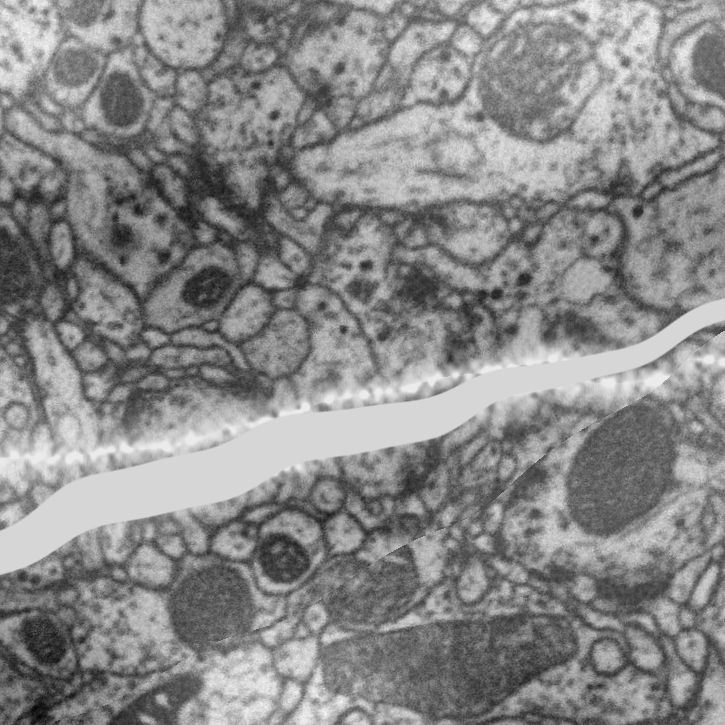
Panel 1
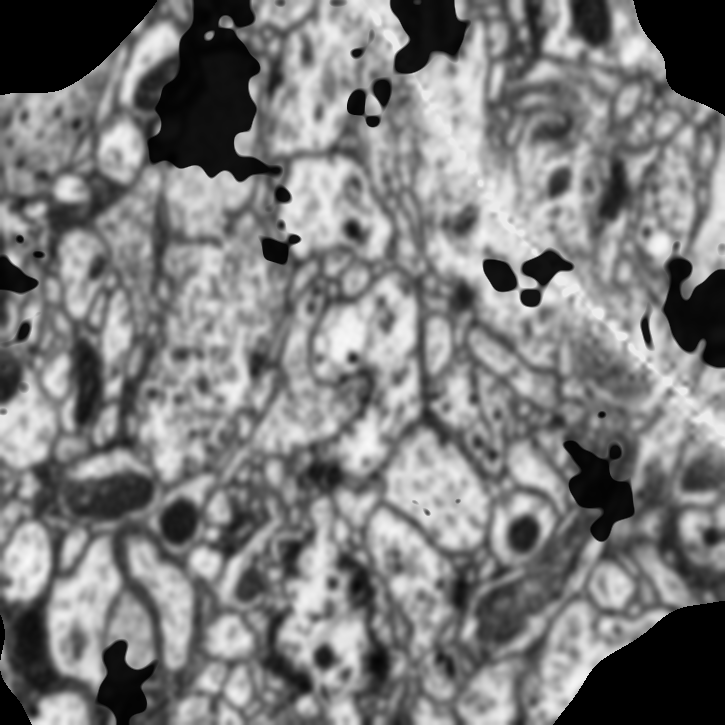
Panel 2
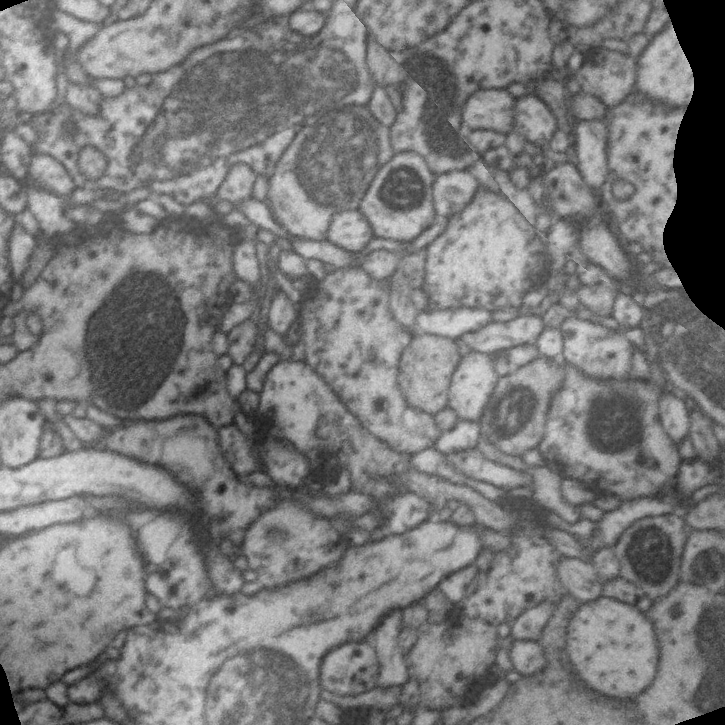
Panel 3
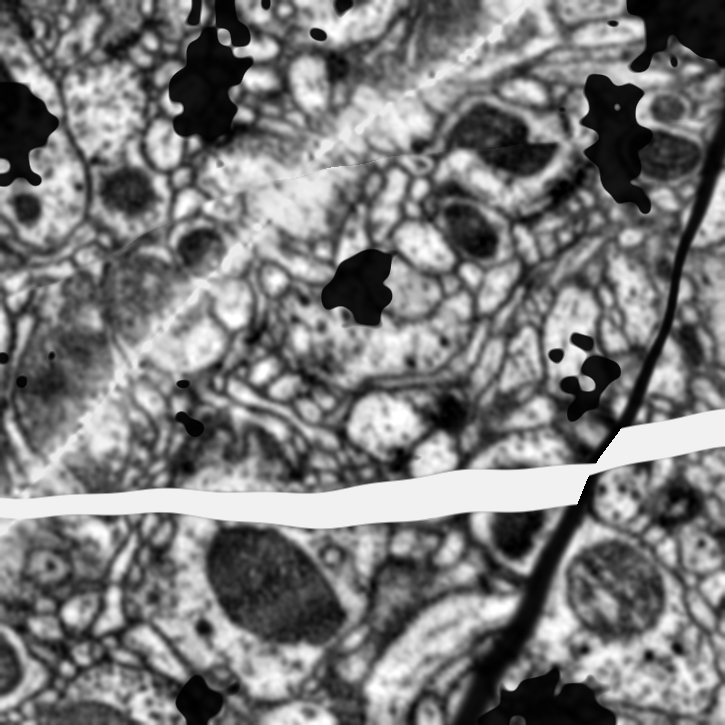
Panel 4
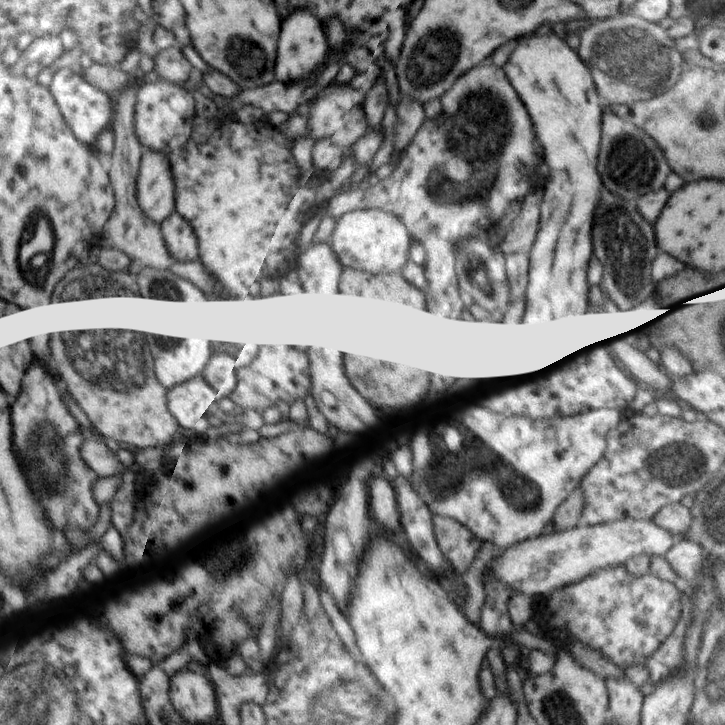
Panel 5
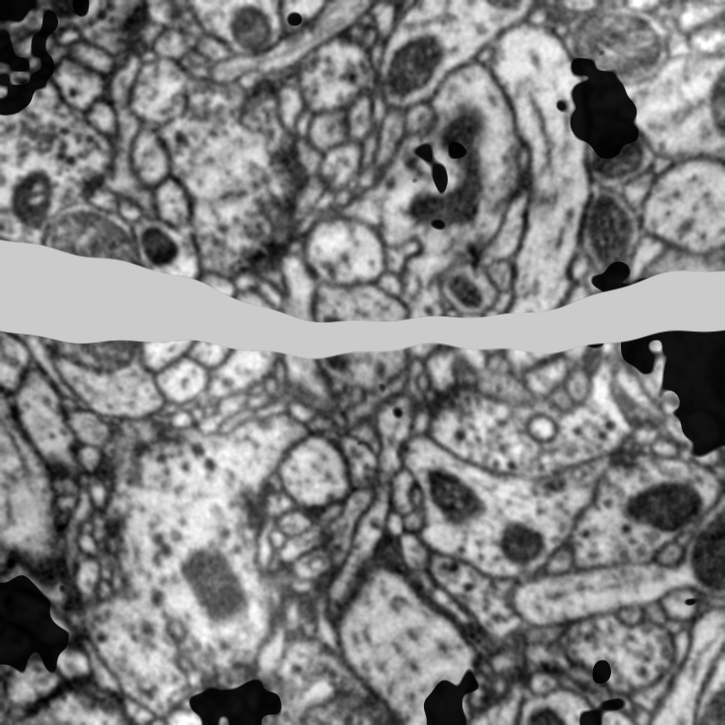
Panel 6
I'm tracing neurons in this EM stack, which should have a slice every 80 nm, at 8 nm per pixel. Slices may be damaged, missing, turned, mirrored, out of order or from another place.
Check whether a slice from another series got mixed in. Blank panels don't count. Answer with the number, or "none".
2

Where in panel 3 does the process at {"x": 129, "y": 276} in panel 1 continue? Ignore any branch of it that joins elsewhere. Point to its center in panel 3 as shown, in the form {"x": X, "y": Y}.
{"x": 607, "y": 434}

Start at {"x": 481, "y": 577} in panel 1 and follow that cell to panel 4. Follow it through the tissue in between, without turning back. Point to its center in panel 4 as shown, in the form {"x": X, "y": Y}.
{"x": 147, "y": 397}

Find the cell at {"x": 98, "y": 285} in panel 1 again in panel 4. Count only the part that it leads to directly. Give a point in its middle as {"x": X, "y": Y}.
{"x": 413, "y": 125}

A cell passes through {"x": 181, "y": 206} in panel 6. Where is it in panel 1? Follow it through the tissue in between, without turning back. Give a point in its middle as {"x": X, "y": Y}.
{"x": 235, "y": 541}

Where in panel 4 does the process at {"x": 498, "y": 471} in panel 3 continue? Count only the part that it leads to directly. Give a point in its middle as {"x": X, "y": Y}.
{"x": 501, "y": 281}

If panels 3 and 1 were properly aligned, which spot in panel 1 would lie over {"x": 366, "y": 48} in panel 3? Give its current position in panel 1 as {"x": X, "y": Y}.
{"x": 310, "y": 684}

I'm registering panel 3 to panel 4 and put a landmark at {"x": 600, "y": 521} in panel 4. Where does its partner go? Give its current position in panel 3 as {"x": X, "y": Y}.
{"x": 314, "y": 656}

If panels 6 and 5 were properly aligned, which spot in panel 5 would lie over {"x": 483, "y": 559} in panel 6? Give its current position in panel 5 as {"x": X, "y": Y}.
{"x": 480, "y": 515}

